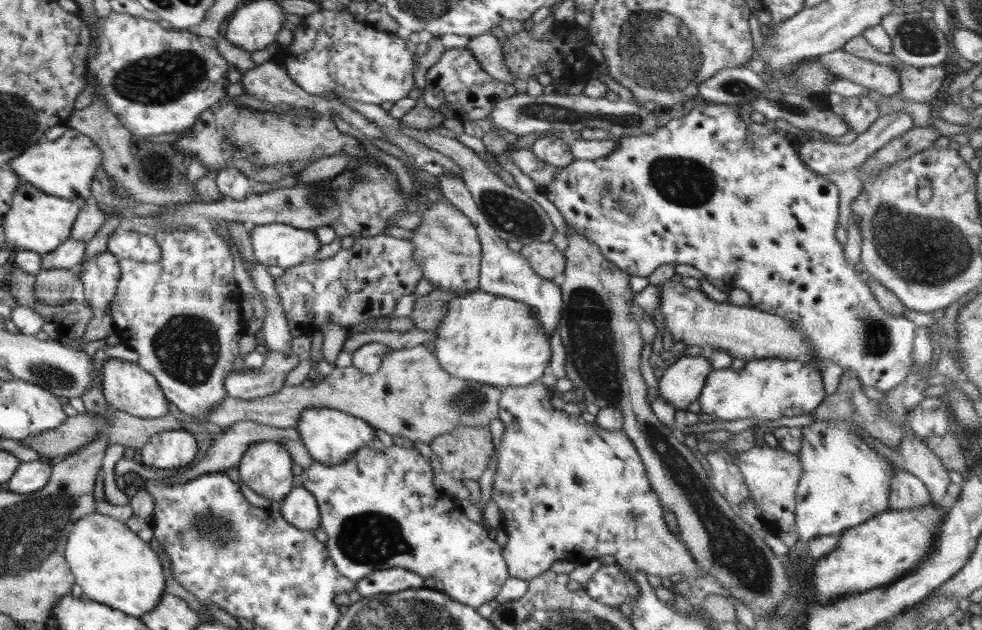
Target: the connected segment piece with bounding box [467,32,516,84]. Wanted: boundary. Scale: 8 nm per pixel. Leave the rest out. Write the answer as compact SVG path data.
M490 32L470 37L467 49L480 63L482 70L485 70L490 76L502 82L514 84L516 78L504 64L501 42L498 37Z

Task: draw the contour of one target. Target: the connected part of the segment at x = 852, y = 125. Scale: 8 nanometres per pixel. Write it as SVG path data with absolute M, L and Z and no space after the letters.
M845 97L838 110L844 112L845 123L850 132L862 134L879 118L878 105L868 97Z

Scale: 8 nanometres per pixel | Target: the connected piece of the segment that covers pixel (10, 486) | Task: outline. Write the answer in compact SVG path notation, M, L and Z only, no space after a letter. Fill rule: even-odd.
M39 460L22 463L12 480L5 485L5 490L18 494L38 492L48 485L52 469Z

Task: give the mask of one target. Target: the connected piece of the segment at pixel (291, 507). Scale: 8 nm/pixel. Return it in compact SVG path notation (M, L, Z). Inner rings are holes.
M296 487L290 490L276 508L281 511L286 522L300 530L314 532L319 527L318 501L306 488Z

